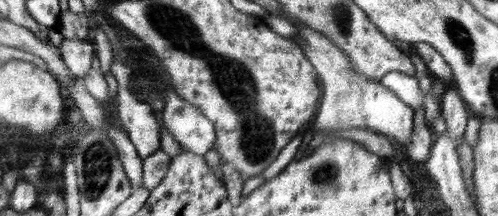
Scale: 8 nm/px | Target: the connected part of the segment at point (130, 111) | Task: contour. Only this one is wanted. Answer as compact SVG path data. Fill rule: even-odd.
M112 60L111 74L117 82L117 118L122 129L135 145L138 155L144 159L159 150L161 126L147 103L139 102L131 90L133 72L119 61Z

